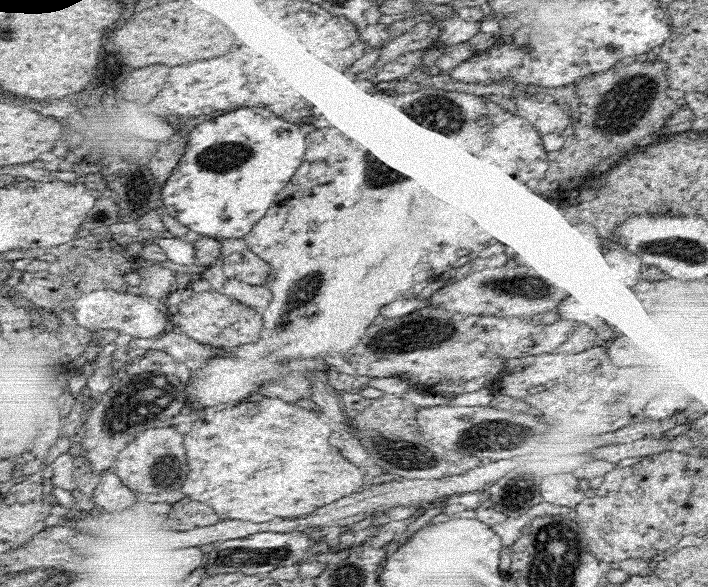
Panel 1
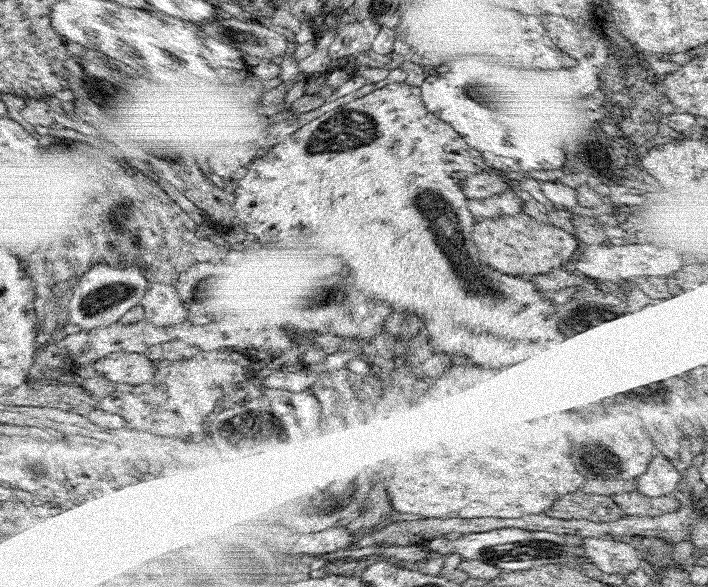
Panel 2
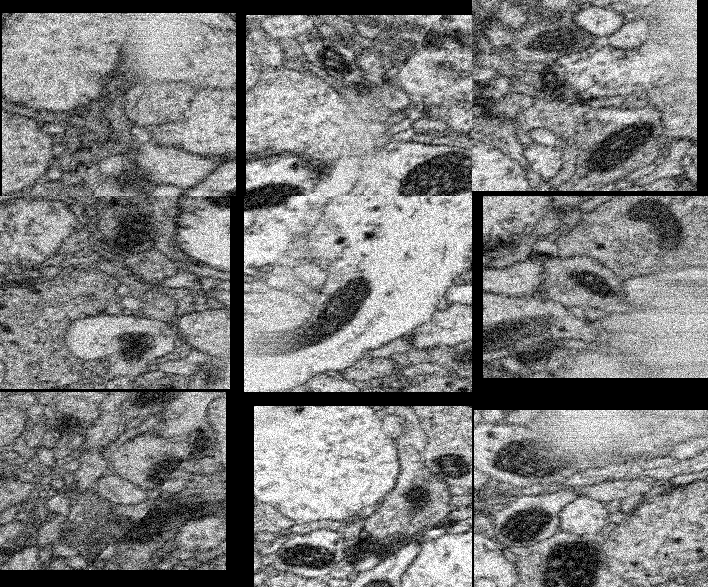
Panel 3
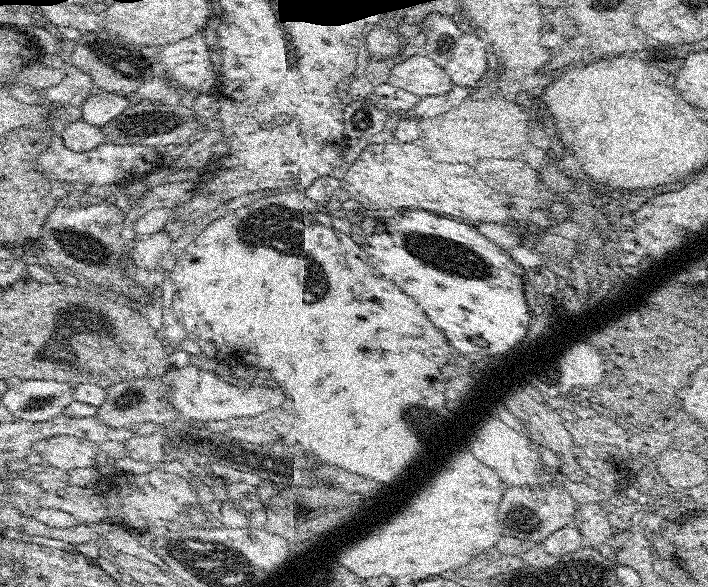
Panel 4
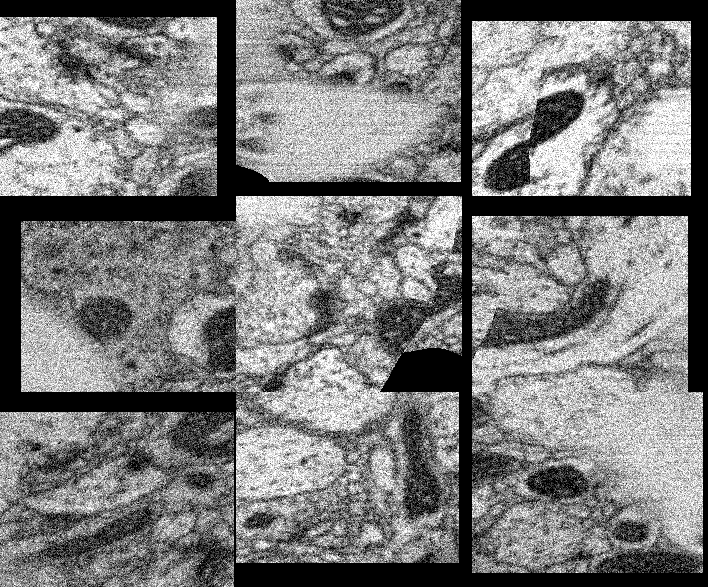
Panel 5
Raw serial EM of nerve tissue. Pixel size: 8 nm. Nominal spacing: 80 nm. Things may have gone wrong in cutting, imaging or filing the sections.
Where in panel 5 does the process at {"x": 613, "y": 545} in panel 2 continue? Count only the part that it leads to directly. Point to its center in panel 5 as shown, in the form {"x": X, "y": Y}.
{"x": 478, "y": 503}

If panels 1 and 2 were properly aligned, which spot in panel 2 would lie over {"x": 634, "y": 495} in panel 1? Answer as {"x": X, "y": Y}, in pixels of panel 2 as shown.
{"x": 108, "y": 477}

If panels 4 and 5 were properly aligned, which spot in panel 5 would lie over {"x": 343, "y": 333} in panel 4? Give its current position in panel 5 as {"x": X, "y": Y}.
{"x": 647, "y": 189}

